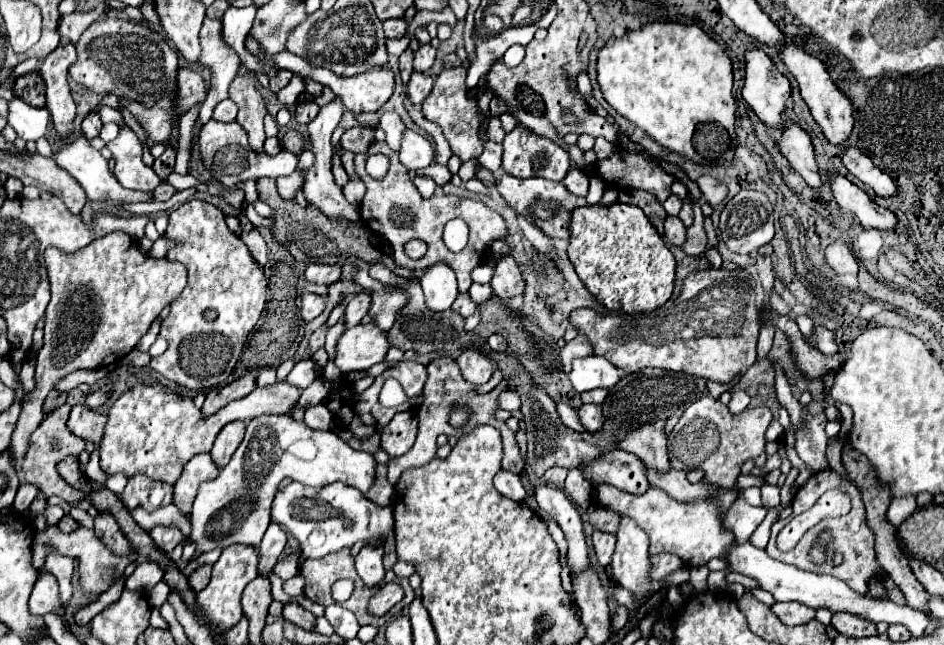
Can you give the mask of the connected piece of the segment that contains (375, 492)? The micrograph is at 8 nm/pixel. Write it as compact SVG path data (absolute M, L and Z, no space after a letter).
M378 464L378 478L370 492L366 492L366 498L370 498L376 504L390 504L394 496L394 486L386 480L386 466Z

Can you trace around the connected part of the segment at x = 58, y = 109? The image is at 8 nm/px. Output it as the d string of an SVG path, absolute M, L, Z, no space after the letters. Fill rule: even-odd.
M70 42L50 52L40 66L40 74L46 82L46 108L52 116L52 122L60 140L66 140L74 134L76 104L70 96L70 88L66 82L68 66L74 60L76 60L76 50L74 50L74 44Z

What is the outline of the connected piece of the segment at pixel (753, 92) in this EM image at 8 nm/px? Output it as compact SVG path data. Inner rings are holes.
M762 50L746 52L746 82L742 88L744 100L756 112L756 116L774 132L780 134L784 128L784 112L790 100L790 82L776 70L772 60Z

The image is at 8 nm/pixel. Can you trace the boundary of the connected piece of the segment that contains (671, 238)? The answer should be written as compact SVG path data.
M668 216L664 222L664 236L670 244L682 246L686 242L686 226L678 216Z

